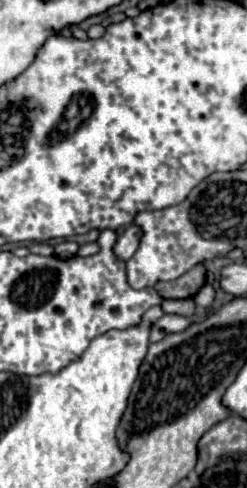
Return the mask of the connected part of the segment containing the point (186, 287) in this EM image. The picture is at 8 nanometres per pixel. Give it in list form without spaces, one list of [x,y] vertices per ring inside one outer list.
[[[196,264],[180,278],[158,282],[154,288],[162,298],[192,298],[204,284],[204,278],[206,278],[206,268],[202,264]]]

